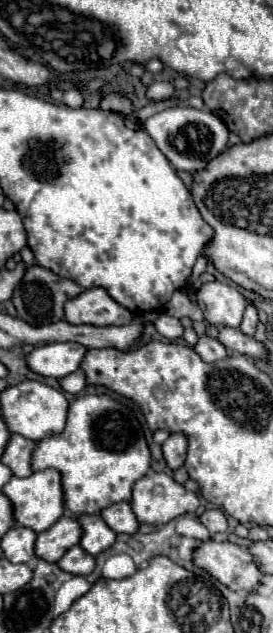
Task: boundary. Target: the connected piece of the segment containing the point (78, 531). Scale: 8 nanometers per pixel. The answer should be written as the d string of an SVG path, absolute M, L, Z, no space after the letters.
M63 515L55 525L51 525L47 531L37 535L35 541L35 553L41 559L47 561L59 561L65 551L69 551L73 545L77 545L83 537L83 529L73 515Z

